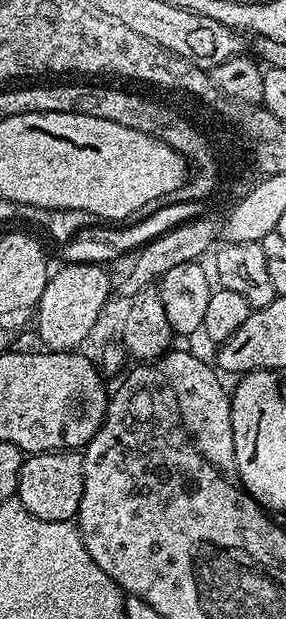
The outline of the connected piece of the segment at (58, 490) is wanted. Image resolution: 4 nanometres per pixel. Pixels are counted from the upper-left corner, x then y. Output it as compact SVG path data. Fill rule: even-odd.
M78 451L40 452L28 455L23 461L17 499L29 514L45 522L74 521L79 515L84 486L83 457Z

